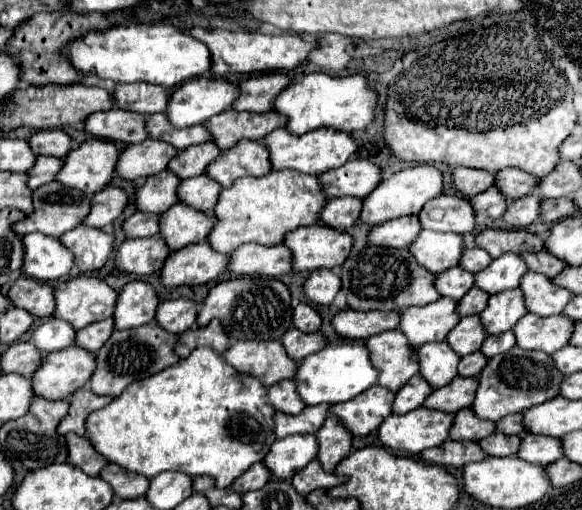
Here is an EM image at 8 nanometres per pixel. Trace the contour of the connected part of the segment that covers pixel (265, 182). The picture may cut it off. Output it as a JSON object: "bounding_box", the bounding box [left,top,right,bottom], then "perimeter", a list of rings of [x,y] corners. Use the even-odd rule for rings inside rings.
{"bounding_box":[206,171,326,253],"perimeter":[[[272,171],[264,177],[236,179],[230,189],[224,189],[214,207],[216,225],[208,233],[206,243],[218,253],[232,253],[244,243],[276,245],[283,241],[284,233],[304,225],[314,225],[318,213],[324,207],[326,197],[320,191],[316,175],[304,175],[298,171]]]}

